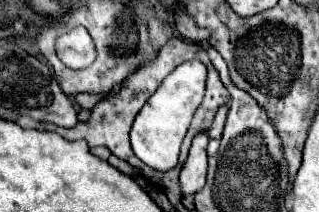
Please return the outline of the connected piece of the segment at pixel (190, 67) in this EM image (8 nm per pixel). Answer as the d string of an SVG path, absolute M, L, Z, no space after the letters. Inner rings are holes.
M186 61L180 67L176 67L162 81L162 85L156 89L156 93L146 101L146 105L136 115L132 131L130 131L132 151L142 163L146 163L148 167L152 167L156 171L170 171L176 167L182 139L190 127L194 111L198 109L198 105L204 97L204 85L206 85L204 63Z

